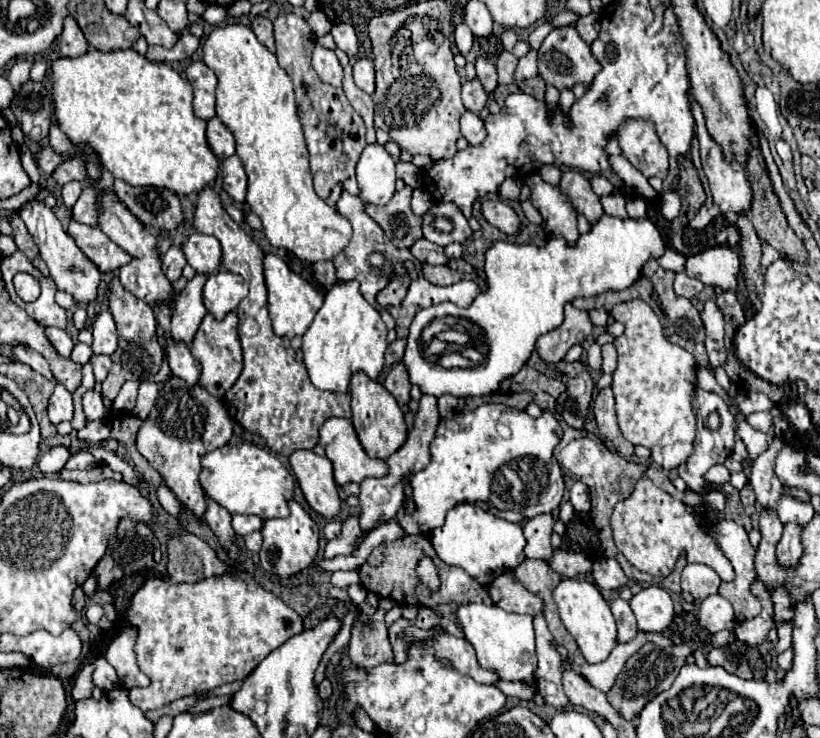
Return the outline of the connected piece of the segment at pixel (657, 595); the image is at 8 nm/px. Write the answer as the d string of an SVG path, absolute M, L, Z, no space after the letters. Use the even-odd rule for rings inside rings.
M662 587L642 589L630 601L638 619L638 629L646 633L662 633L674 619L674 601Z

